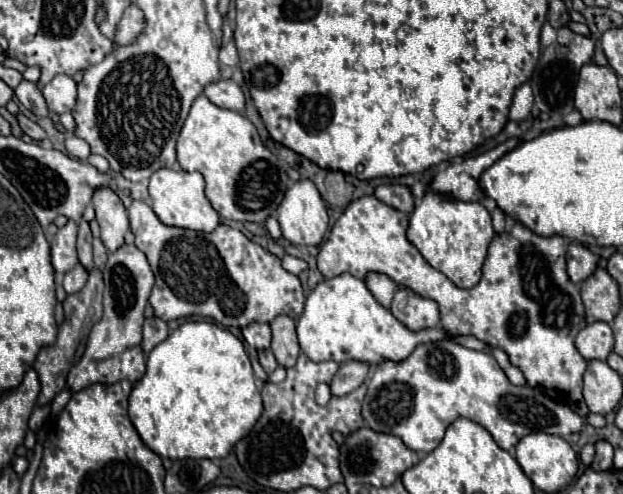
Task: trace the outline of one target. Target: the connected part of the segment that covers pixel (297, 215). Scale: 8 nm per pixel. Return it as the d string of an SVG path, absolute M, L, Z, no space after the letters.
M309 179L295 181L277 207L277 221L287 241L295 245L319 245L329 229L325 201Z

